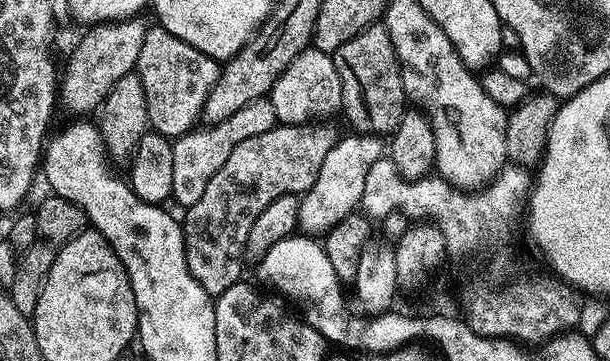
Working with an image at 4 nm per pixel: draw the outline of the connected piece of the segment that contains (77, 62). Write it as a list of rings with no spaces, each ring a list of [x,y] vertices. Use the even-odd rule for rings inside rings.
[[[128,18],[126,20],[114,20],[103,24],[92,25],[88,29],[86,36],[73,48],[73,57],[69,60],[65,72],[63,68],[63,79],[59,84],[59,96],[66,100],[71,107],[75,108],[79,114],[89,114],[92,108],[100,109],[105,103],[107,94],[123,74],[134,71],[137,67],[139,50],[143,50],[143,38],[147,31],[147,24],[141,18]]]

